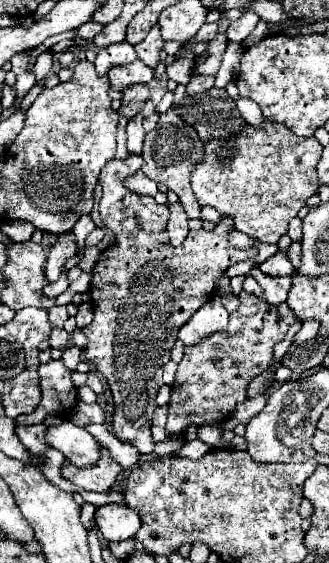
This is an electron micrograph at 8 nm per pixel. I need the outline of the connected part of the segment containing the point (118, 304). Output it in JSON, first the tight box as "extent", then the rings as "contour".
{"extent":[82,155,258,453],"contour":[[[128,155],[126,159],[112,159],[100,173],[104,193],[100,199],[100,215],[104,225],[112,229],[116,241],[100,253],[98,263],[92,269],[90,297],[94,319],[82,331],[88,337],[84,357],[106,377],[114,395],[114,435],[120,441],[134,445],[140,453],[152,453],[154,439],[150,433],[150,423],[156,409],[156,395],[162,385],[162,367],[170,361],[170,349],[178,339],[178,329],[212,297],[216,279],[222,277],[228,267],[258,255],[258,249],[236,249],[230,245],[228,235],[234,229],[234,219],[230,215],[222,215],[220,223],[212,231],[190,231],[180,247],[172,247],[166,231],[168,205],[158,205],[154,197],[142,197],[124,187],[124,179],[140,170],[142,165],[140,155]]]}

